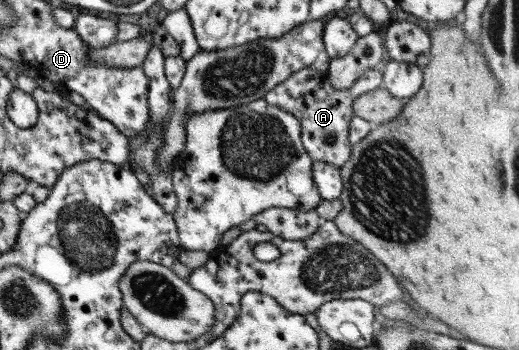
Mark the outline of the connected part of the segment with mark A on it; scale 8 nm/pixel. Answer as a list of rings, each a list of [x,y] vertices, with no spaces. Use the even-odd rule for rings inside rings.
[[[312,68],[293,71],[284,81],[277,83],[264,94],[268,105],[282,108],[295,115],[300,122],[300,139],[304,151],[313,161],[323,161],[334,166],[342,166],[348,161],[352,144],[349,141],[349,121],[353,116],[351,103],[361,93],[378,88],[382,74],[370,68],[347,89],[334,89],[326,79],[326,72],[318,73]]]

